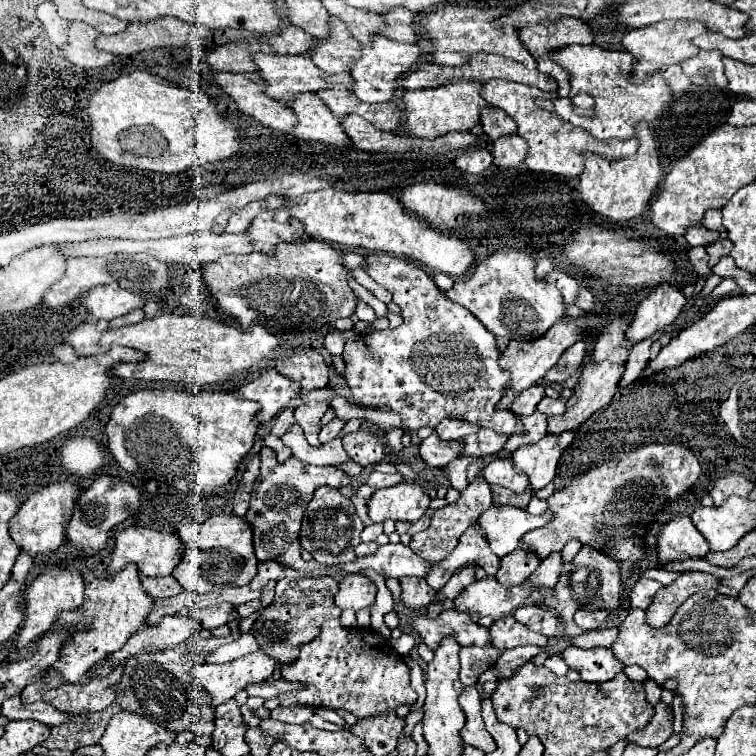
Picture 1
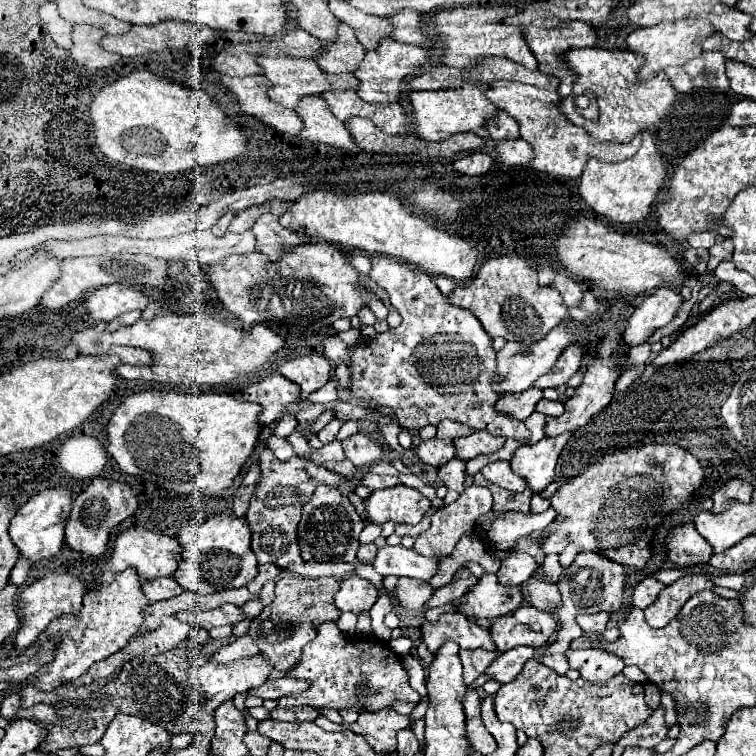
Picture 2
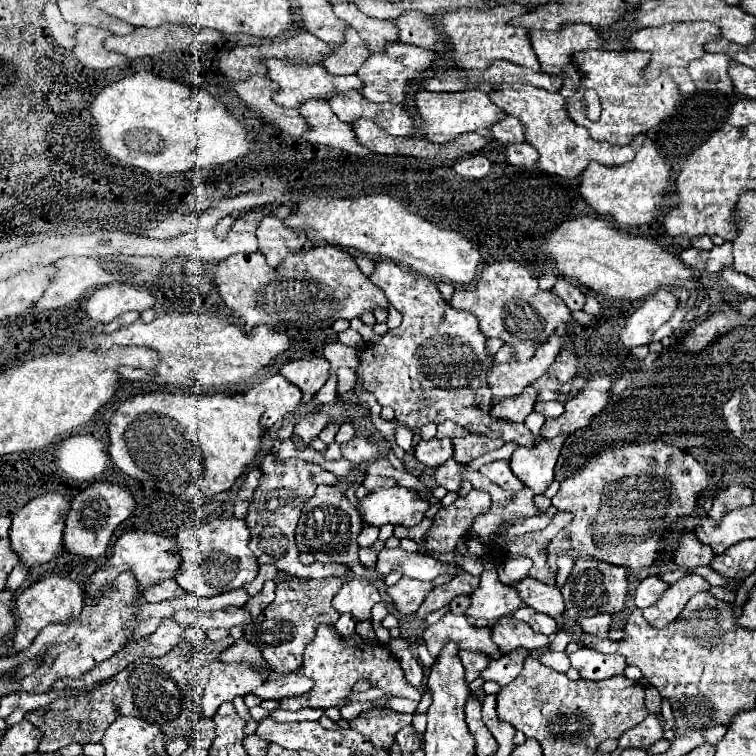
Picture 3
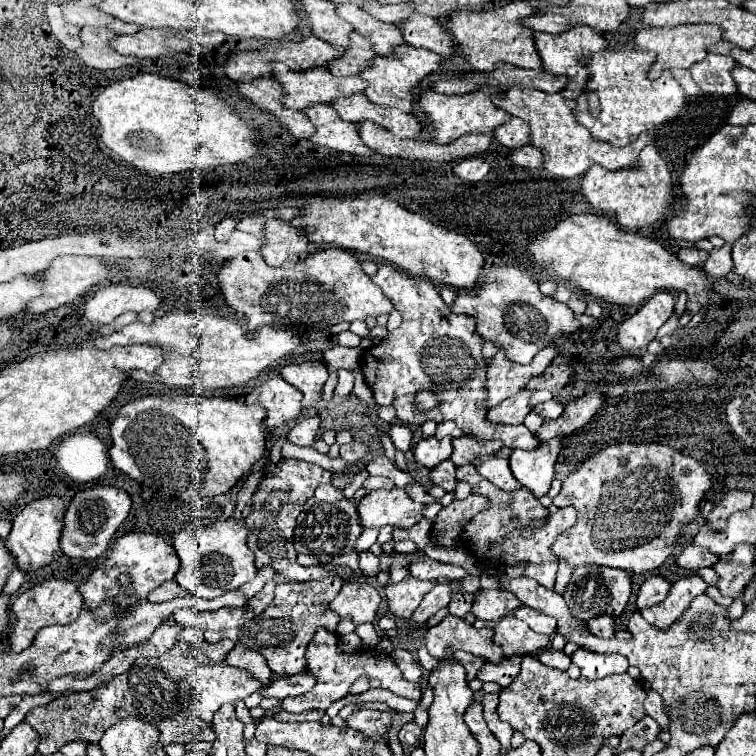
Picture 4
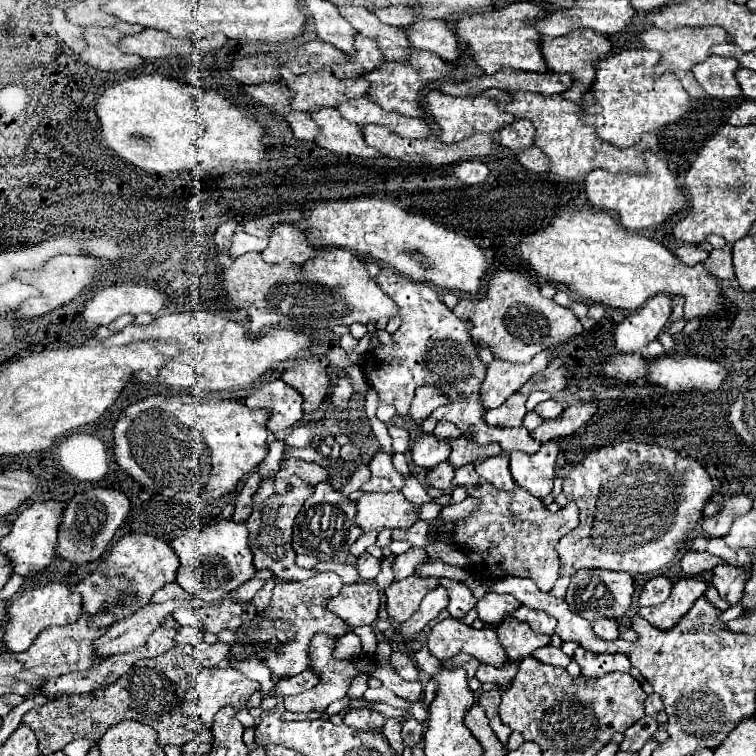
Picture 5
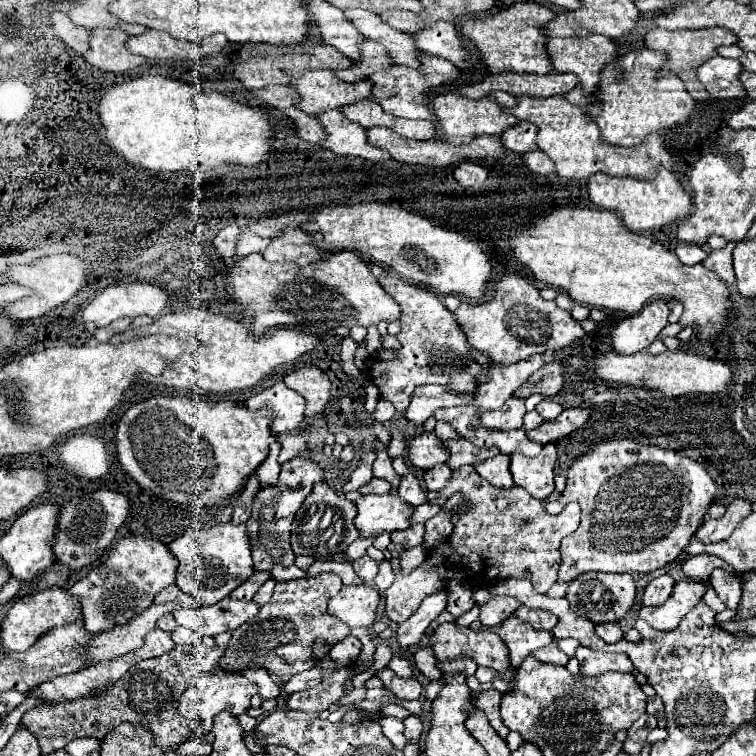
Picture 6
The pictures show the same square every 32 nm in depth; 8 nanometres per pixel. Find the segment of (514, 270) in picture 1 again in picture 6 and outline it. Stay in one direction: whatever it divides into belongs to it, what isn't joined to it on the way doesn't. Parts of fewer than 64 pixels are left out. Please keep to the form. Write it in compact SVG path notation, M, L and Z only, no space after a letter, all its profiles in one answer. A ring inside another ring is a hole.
M506 274L494 282L494 294L490 302L462 302L454 314L458 324L464 328L470 348L486 354L490 364L496 366L528 360L532 354L544 354L548 350L554 352L584 338L582 326L570 316L570 312L558 308L556 302L544 300L532 280L516 274Z

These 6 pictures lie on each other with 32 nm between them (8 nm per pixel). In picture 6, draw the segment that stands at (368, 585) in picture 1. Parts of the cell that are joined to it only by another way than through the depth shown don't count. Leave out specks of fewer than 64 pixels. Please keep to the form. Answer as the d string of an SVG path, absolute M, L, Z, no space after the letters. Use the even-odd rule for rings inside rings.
M344 586L330 602L328 614L340 618L350 628L368 628L374 624L380 596L372 586Z

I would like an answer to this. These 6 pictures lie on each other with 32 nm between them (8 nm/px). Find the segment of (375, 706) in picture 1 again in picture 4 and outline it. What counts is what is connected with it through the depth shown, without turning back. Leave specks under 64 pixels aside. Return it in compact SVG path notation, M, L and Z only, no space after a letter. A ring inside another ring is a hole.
M324 628L318 630L306 650L306 658L308 658L308 666L306 672L312 674L316 678L316 686L312 688L312 692L306 692L302 696L294 696L294 698L284 698L282 700L282 708L288 712L308 712L308 710L326 710L330 704L334 704L336 700L348 696L348 688L354 684L356 678L360 676L368 676L368 678L376 678L382 682L382 688L394 692L396 696L402 698L410 698L414 702L420 702L422 696L422 686L420 682L408 682L402 678L398 666L392 662L390 656L372 652L372 650L362 650L362 652L354 652L354 654L342 654L338 650L338 636L332 632L326 632Z

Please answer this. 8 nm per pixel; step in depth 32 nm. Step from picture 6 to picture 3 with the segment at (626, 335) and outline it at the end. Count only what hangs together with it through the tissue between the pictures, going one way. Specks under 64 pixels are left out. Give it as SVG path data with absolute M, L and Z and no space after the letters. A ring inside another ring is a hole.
M660 288L656 294L646 298L642 306L626 320L624 328L620 330L620 342L626 350L634 350L638 346L646 346L652 342L654 332L670 320L674 310L678 308L678 298Z

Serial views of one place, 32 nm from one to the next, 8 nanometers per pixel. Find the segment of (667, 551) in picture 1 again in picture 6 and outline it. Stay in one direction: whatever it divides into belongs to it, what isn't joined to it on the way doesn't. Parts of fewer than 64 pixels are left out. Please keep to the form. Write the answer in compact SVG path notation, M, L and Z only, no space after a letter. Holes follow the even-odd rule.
M708 554L692 556L692 558L688 558L688 560L684 562L684 566L682 566L684 574L686 574L690 580L704 582L704 584L710 582L710 576L712 576L714 568L722 568L722 570L728 572L728 574L736 574L736 570L734 570L730 564L724 564L724 560L720 560L720 558L716 558L716 556L708 556Z

